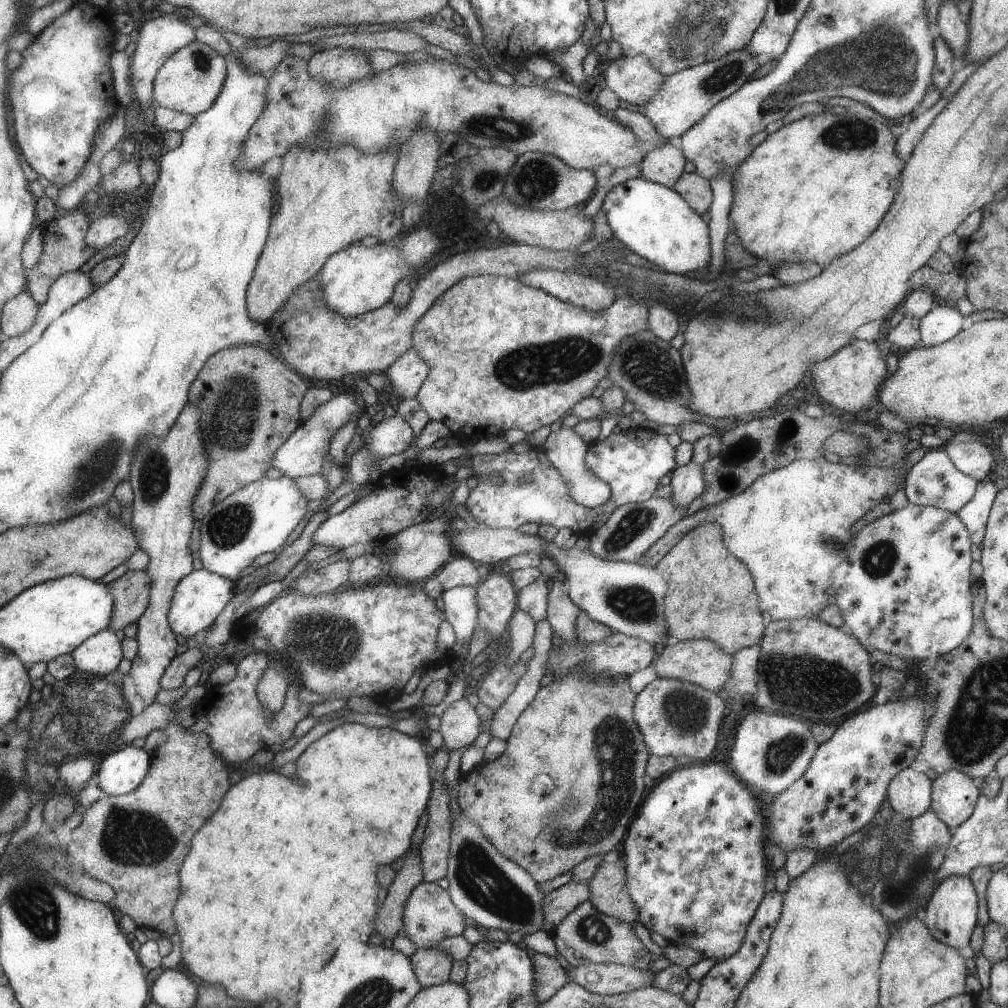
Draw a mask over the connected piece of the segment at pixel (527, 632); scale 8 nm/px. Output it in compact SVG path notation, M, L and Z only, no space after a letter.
M517 610L515 614L511 615L511 618L509 618L509 645L505 664L511 666L511 664L517 662L521 652L531 646L533 635L534 620L529 614Z

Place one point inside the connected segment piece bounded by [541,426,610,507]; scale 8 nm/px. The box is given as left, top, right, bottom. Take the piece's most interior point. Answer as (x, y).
(565, 450)

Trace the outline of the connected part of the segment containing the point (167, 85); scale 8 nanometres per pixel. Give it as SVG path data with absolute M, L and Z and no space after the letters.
M193 41L185 44L169 60L161 64L152 82L152 100L154 105L165 107L180 113L195 116L205 112L215 102L225 81L225 59L208 44Z

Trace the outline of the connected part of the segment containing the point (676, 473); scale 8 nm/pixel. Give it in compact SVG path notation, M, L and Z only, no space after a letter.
M695 462L677 465L671 471L670 486L671 504L675 508L688 507L703 492L703 466Z

